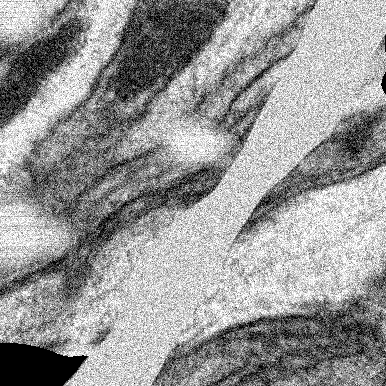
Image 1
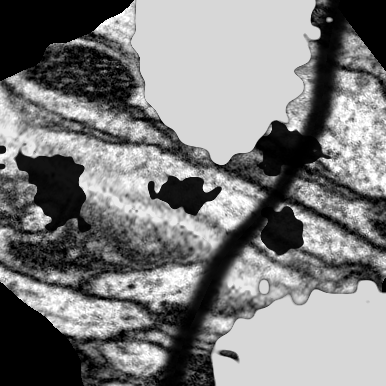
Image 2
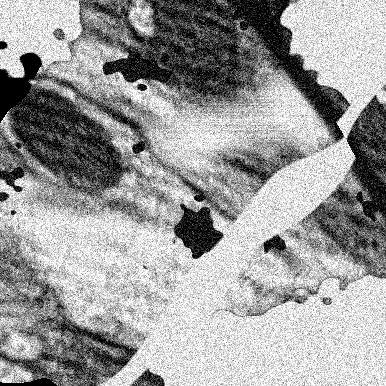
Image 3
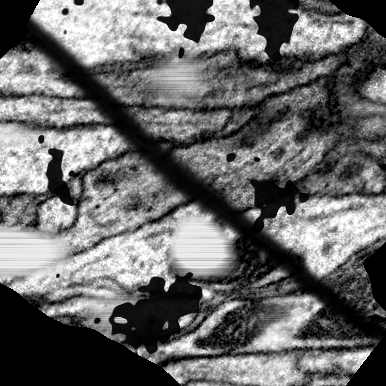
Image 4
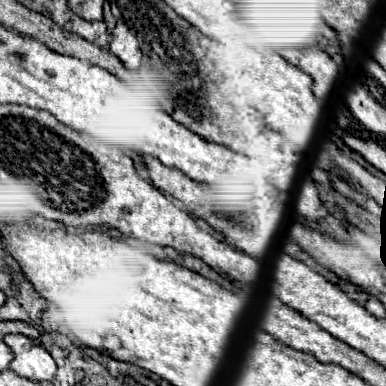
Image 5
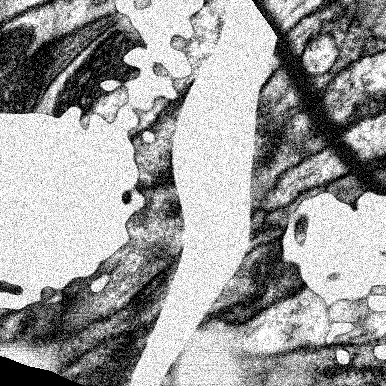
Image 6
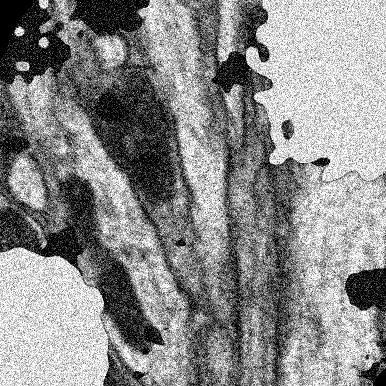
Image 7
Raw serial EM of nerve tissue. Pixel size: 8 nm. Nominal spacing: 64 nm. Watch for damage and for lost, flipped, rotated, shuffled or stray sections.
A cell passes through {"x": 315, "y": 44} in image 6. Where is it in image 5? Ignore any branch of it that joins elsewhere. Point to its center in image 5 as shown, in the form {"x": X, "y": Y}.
{"x": 125, "y": 46}

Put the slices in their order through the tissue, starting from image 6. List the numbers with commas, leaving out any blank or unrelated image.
6, 4, 1, 7, 2, 3, 5

